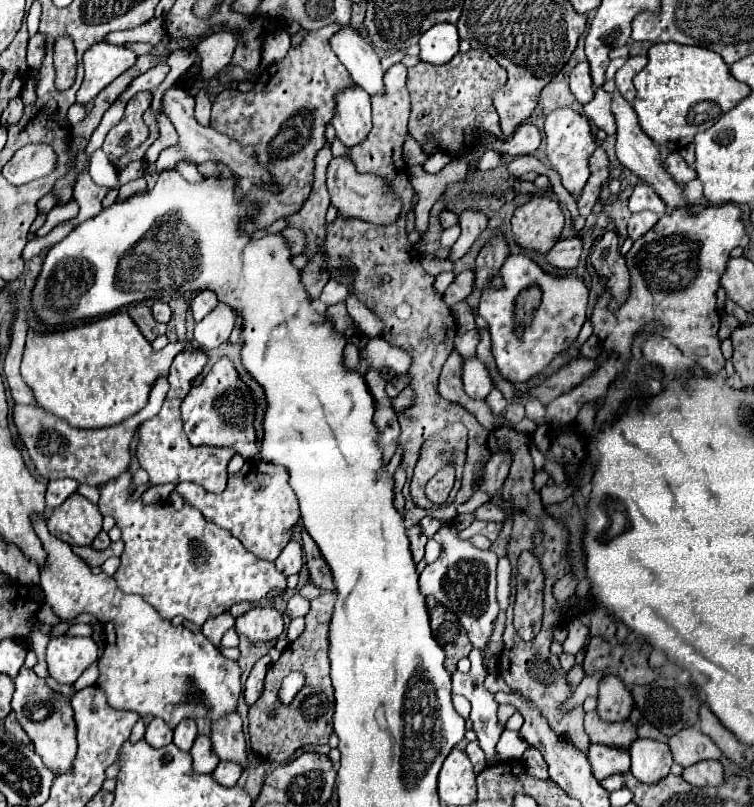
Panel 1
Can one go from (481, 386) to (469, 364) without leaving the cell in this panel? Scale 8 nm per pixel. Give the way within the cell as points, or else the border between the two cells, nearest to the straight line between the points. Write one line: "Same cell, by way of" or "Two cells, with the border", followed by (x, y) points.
Same cell, by way of (478, 375)

